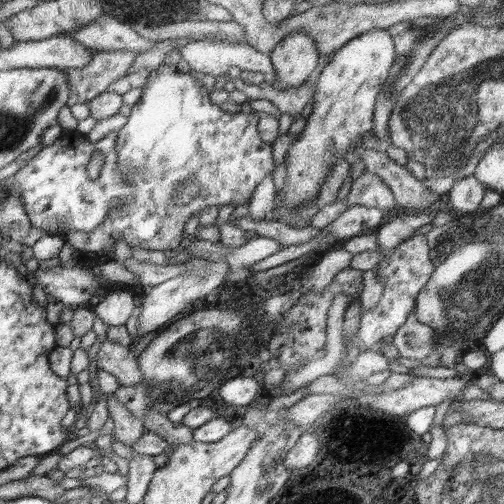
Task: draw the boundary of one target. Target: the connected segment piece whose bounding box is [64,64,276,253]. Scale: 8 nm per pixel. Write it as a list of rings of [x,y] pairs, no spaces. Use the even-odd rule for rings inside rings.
[[[163,64],[151,71],[141,98],[132,107],[128,122],[118,131],[117,138],[117,152],[125,172],[123,176],[133,176],[135,180],[134,185],[129,182],[135,188],[133,199],[129,204],[115,207],[106,222],[87,233],[88,238],[64,238],[65,242],[72,244],[78,253],[112,250],[116,238],[124,238],[130,248],[164,251],[184,248],[184,233],[188,232],[188,224],[192,224],[200,212],[206,208],[220,209],[230,202],[234,202],[235,206],[248,204],[256,186],[275,172],[272,140],[264,140],[264,132],[260,132],[260,120],[264,120],[262,113],[236,113],[228,112],[228,108],[220,108],[220,104],[212,100],[212,92],[208,92],[200,80],[190,72],[183,73],[175,65]],[[188,174],[195,174],[201,192],[187,204],[180,205],[178,200],[173,199],[175,184],[181,184]]]

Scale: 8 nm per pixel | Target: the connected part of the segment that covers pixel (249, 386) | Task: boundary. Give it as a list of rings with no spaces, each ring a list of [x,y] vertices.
[[[237,376],[220,386],[219,394],[229,405],[247,407],[255,402],[262,391],[264,386],[260,379]]]

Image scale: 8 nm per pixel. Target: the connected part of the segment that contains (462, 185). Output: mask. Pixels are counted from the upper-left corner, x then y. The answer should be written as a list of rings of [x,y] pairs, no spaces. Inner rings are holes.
[[[473,175],[456,180],[448,192],[452,212],[456,214],[474,213],[480,208],[480,202],[482,202],[486,190],[487,188]]]

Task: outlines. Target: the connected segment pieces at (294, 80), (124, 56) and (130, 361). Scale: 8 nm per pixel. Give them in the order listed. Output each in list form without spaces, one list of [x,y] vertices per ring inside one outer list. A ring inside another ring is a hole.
[[[296,31],[296,33],[290,33],[290,35],[284,37],[269,55],[272,65],[276,69],[276,75],[278,75],[278,80],[272,86],[277,90],[286,90],[286,87],[290,87],[290,85],[296,87],[308,80],[314,68],[318,66],[321,53],[316,40],[312,39],[312,36],[308,33],[302,33],[302,31]]]
[[[91,50],[90,64],[84,68],[62,69],[68,77],[71,95],[67,106],[88,103],[108,91],[115,80],[126,76],[140,52],[130,50]]]
[[[106,338],[100,344],[97,353],[97,368],[110,372],[114,375],[120,386],[136,385],[144,379],[139,362],[136,358],[129,358],[130,346],[110,341]]]

